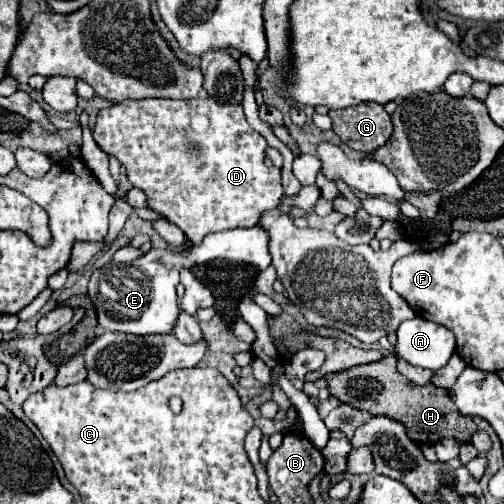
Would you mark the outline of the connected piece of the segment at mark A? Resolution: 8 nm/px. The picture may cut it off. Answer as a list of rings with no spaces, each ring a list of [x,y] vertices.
[[[414,317],[402,321],[398,327],[398,341],[394,347],[396,357],[408,361],[416,367],[440,369],[456,351],[456,339],[452,331],[444,325]]]

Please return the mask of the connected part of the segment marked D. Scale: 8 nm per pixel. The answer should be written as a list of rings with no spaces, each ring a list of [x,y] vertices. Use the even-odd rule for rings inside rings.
[[[212,97],[188,101],[126,99],[98,113],[92,135],[104,153],[116,157],[126,167],[132,187],[146,193],[148,209],[158,211],[164,219],[178,225],[192,243],[200,243],[204,235],[214,231],[254,227],[262,211],[280,207],[284,195],[280,171],[264,165],[268,141],[248,125],[240,103],[222,105],[212,101]]]

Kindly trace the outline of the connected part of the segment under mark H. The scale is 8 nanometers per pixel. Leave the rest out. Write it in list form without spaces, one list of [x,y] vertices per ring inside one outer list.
[[[388,355],[382,361],[376,363],[366,363],[366,365],[356,365],[348,371],[332,373],[326,377],[330,395],[340,399],[342,403],[348,403],[356,409],[368,411],[370,415],[388,415],[400,423],[406,425],[408,435],[412,441],[424,445],[434,445],[440,439],[454,439],[462,445],[472,441],[472,435],[478,431],[476,423],[472,421],[470,415],[458,413],[456,405],[452,405],[450,393],[446,389],[434,387],[432,383],[418,387],[410,383],[398,369],[396,369],[396,357]]]

